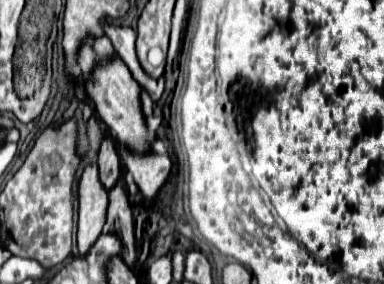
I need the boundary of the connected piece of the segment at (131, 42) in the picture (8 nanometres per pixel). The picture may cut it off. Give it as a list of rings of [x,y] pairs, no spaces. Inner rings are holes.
[[[104,22],[104,32],[106,36],[112,40],[118,56],[122,58],[122,62],[130,68],[134,80],[148,90],[150,94],[154,94],[156,90],[156,80],[148,78],[148,74],[144,72],[144,68],[140,66],[140,60],[136,56],[136,32],[132,28],[118,28],[118,26],[110,26],[108,22]]]

